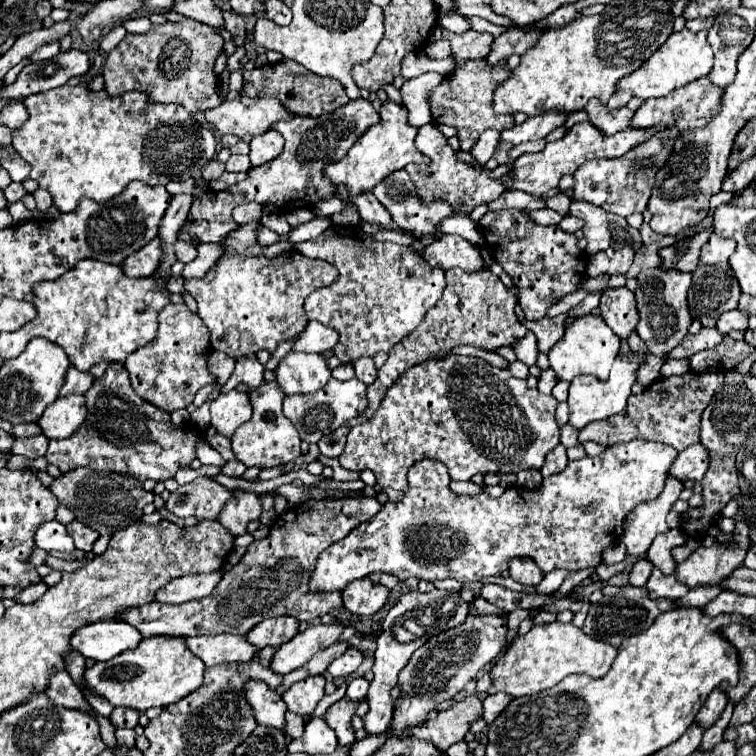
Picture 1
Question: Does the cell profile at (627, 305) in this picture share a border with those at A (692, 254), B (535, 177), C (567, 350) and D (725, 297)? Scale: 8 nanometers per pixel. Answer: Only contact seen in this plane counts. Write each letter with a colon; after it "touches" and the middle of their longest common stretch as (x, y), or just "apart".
A: apart
B: apart
C: touches (609, 326)
D: apart

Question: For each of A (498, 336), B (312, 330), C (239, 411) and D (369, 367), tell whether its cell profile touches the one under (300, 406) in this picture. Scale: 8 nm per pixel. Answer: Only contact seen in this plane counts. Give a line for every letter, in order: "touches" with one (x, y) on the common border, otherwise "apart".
A: touches (349, 418)
B: apart
C: apart
D: touches (361, 380)

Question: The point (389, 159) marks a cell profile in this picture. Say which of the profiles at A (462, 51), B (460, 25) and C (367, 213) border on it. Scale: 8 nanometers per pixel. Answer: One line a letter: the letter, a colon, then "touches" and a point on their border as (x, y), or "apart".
A: apart
B: apart
C: touches (361, 192)

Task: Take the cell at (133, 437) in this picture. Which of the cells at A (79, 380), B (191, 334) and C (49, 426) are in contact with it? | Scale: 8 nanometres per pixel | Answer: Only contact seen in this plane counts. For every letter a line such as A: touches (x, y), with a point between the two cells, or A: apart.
A: touches (90, 387)
B: touches (140, 396)
C: touches (81, 424)

